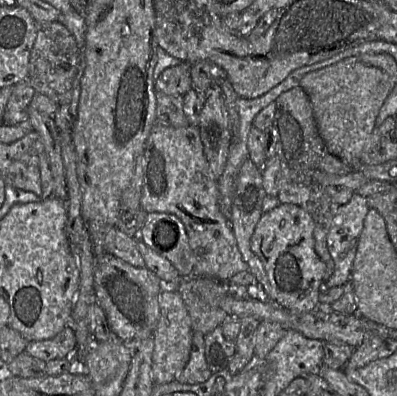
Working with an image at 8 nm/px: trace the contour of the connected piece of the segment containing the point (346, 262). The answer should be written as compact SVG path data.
M356 193L337 209L327 235L327 248L334 261L334 270L324 288L343 286L350 281L358 241L369 210L367 198Z

